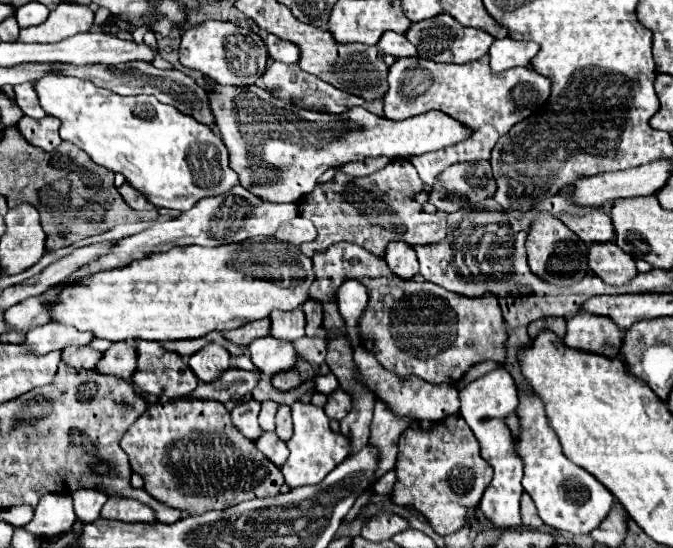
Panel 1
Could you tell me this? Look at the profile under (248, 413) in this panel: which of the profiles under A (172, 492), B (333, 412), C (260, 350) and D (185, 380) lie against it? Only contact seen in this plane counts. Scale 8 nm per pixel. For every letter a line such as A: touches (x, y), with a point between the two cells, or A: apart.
A: touches (239, 429)
B: apart
C: apart
D: apart

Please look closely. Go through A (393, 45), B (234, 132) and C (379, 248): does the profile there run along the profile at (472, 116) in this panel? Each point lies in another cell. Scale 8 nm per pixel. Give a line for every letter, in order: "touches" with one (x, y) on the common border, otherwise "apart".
A: touches (407, 56)
B: touches (443, 113)
C: touches (416, 171)

